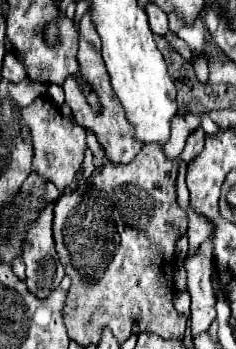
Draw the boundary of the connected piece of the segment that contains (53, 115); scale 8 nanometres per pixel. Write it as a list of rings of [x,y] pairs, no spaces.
[[[35,98],[35,102],[31,102],[27,108],[21,108],[21,116],[23,116],[23,122],[27,124],[25,130],[27,130],[27,134],[31,134],[31,140],[35,146],[33,170],[39,172],[41,176],[53,180],[53,184],[57,186],[59,192],[63,192],[67,186],[71,186],[71,190],[75,190],[77,174],[81,170],[83,154],[87,148],[87,142],[85,142],[87,130],[77,126],[71,118],[63,116],[47,98]]]

